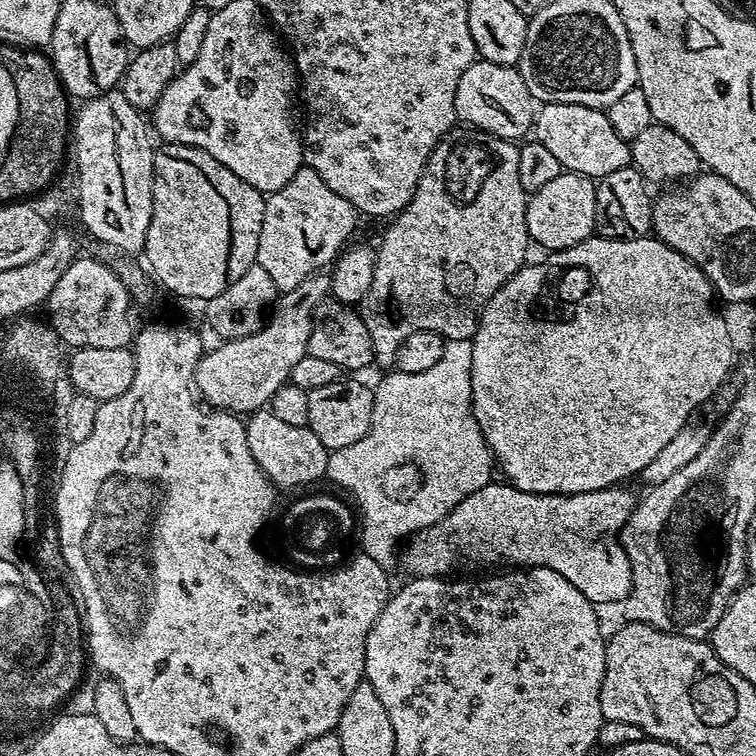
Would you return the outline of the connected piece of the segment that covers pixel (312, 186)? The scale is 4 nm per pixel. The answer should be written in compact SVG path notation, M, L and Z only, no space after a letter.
M302 166L294 178L286 182L286 186L271 193L264 201L256 264L270 274L277 293L294 290L294 286L302 286L306 278L317 275L335 261L353 239L356 219L358 213L355 206L346 202L346 198L334 194L334 190L318 178L314 169Z

